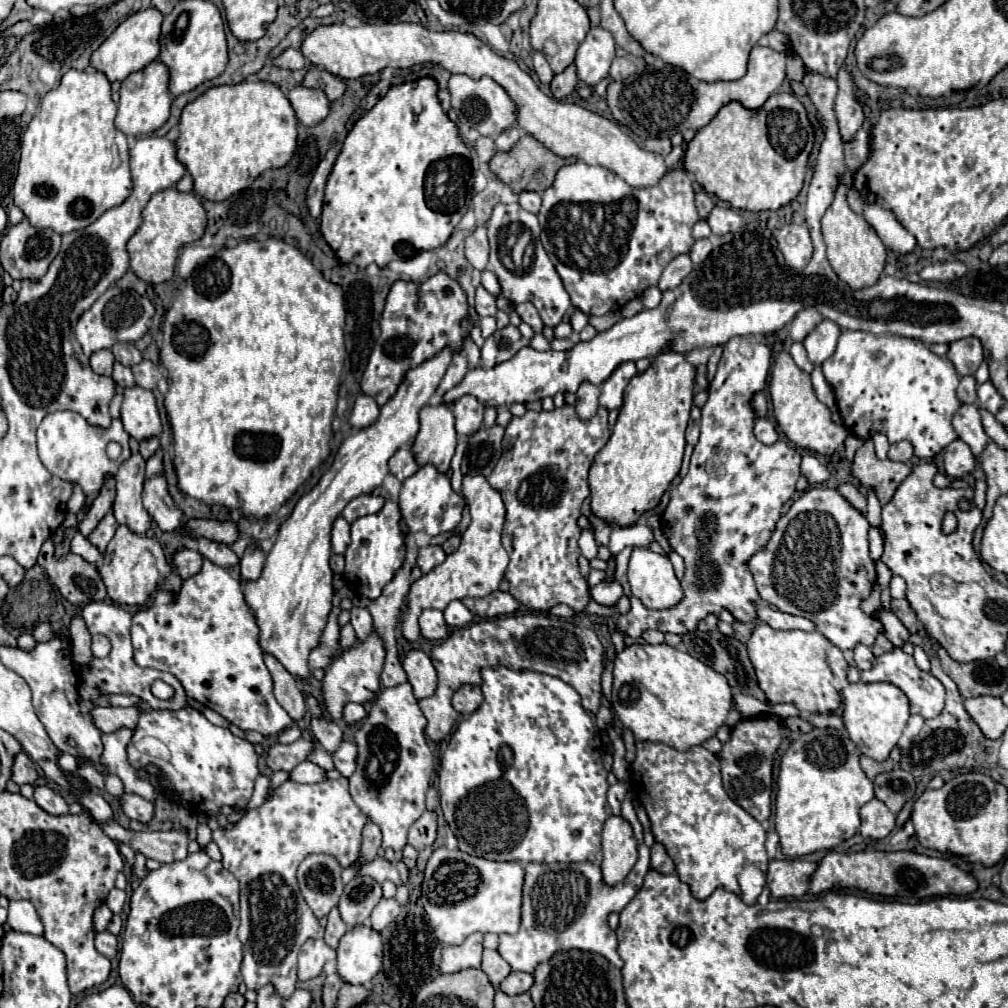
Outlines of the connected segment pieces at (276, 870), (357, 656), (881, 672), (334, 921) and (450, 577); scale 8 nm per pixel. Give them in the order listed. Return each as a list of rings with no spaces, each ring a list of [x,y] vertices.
[[[337,778],[337,780],[323,780],[323,782],[317,782],[317,784],[297,784],[297,782],[291,782],[287,780],[281,788],[275,790],[273,798],[269,798],[265,804],[261,804],[259,808],[247,812],[237,824],[233,830],[215,830],[213,832],[213,842],[217,842],[217,846],[221,848],[221,854],[223,854],[223,866],[239,880],[239,888],[241,888],[241,926],[239,926],[239,940],[243,944],[243,962],[241,962],[241,974],[243,974],[243,980],[247,984],[249,990],[259,990],[267,984],[271,984],[277,994],[281,998],[289,998],[293,992],[295,992],[295,984],[297,984],[297,954],[301,950],[301,946],[309,940],[309,938],[323,938],[323,930],[319,926],[319,920],[313,916],[311,908],[307,906],[307,902],[301,898],[299,894],[299,888],[297,888],[297,878],[295,878],[295,872],[297,872],[297,866],[299,862],[311,854],[311,852],[325,852],[325,854],[333,854],[341,866],[351,866],[355,862],[359,862],[359,846],[361,846],[361,830],[365,826],[365,814],[355,806],[355,802],[351,800],[349,796],[349,784],[347,784],[347,778]]]
[[[373,630],[365,642],[357,642],[353,648],[345,650],[335,662],[325,670],[325,678],[321,680],[321,692],[323,692],[323,708],[329,714],[329,718],[335,724],[343,724],[343,706],[347,702],[359,702],[359,704],[369,704],[377,692],[381,690],[379,686],[379,674],[383,668],[383,658],[385,658],[385,646],[383,638],[379,638],[379,632]]]
[[[893,648],[891,652],[885,652],[877,658],[877,664],[871,670],[861,672],[863,682],[891,682],[897,688],[905,690],[909,704],[911,704],[911,714],[919,714],[923,718],[935,718],[941,714],[943,704],[945,704],[945,688],[943,684],[929,672],[923,672],[917,668],[913,656],[905,654],[901,648]]]
[[[333,908],[333,910],[329,912],[329,922],[327,922],[327,928],[325,928],[325,942],[327,942],[331,948],[337,948],[337,944],[339,944],[339,940],[341,940],[341,936],[343,936],[345,932],[347,932],[347,926],[345,926],[345,922],[341,920],[339,910]]]
[[[481,474],[463,476],[461,492],[469,504],[471,524],[461,536],[461,546],[453,554],[449,554],[441,566],[421,576],[417,582],[413,582],[411,592],[407,596],[407,608],[403,612],[403,636],[407,640],[417,640],[420,636],[418,619],[421,610],[425,608],[445,610],[447,604],[453,600],[461,600],[465,596],[473,596],[473,598],[487,596],[499,588],[505,576],[509,554],[505,552],[501,544],[501,532],[503,532],[503,522],[505,522],[505,504],[503,504],[501,494]]]

